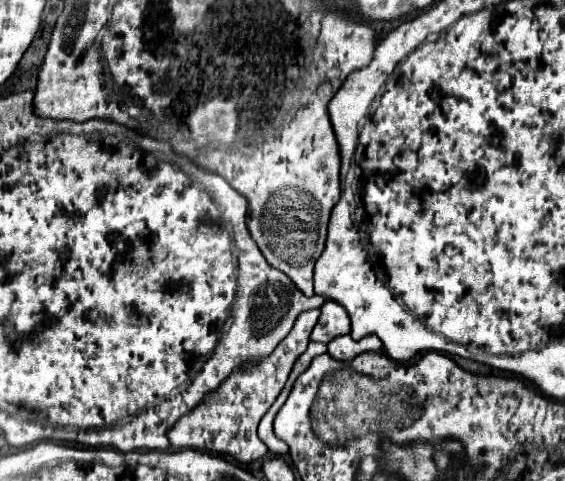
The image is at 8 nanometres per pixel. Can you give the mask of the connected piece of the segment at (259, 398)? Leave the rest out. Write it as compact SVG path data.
M320 309L304 311L296 319L286 339L282 339L268 357L258 359L250 367L232 371L232 375L216 391L206 393L204 401L200 401L200 405L196 405L188 415L182 415L176 421L176 425L168 431L170 445L174 449L202 449L202 451L212 451L212 453L224 453L224 455L234 457L238 463L254 463L266 457L268 449L258 439L256 427L260 419L264 417L264 413L270 409L270 405L280 395L292 371L292 365L306 351L308 341L310 341L310 331L314 329L318 317L320 317Z

